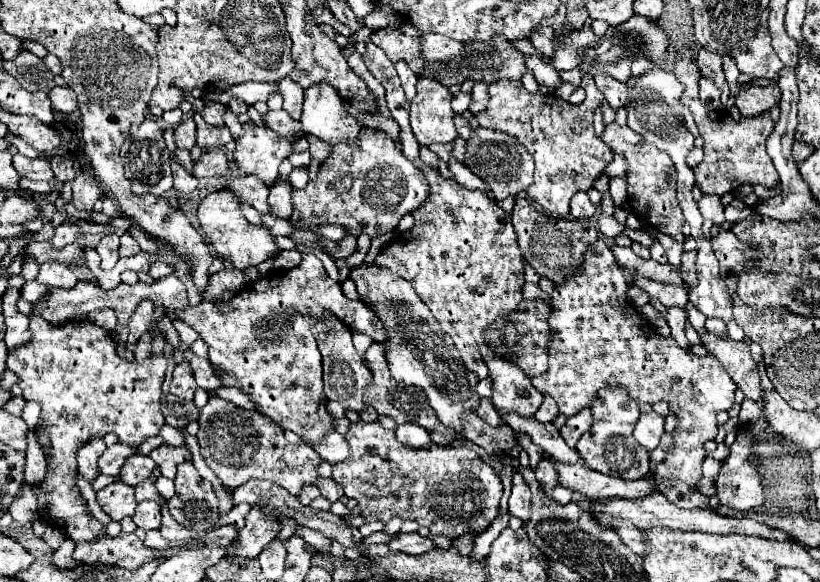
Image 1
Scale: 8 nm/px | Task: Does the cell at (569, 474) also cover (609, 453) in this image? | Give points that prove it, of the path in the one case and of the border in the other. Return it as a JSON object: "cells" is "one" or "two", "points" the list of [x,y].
{"cells":"two","points":[[583,462],[590,469],[598,471],[598,473],[610,475],[610,477],[619,477],[623,480],[642,480],[652,475]]}

